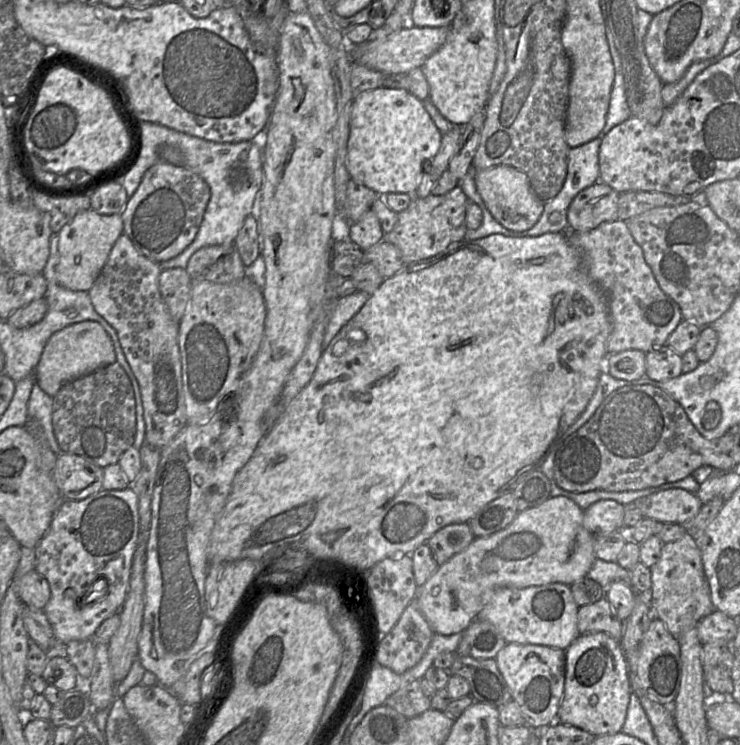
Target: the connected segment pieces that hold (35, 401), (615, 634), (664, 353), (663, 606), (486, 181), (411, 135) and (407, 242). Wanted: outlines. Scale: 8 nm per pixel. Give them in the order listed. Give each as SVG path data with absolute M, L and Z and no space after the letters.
M35 382L28 402L28 419L31 418L39 422L49 447L59 455L63 452L53 430L53 398L46 394Z
M604 596L593 604L579 607L577 627L580 634L604 632L620 642L624 622L616 617L609 601Z
M668 345L646 354L646 375L650 379L666 381L682 373L682 356Z
M688 533L677 541L663 543L660 558L650 569L652 574L651 604L654 617L660 619L674 637L681 636L715 610L701 552Z
M496 165L479 170L475 175L475 184L489 212L506 229L527 231L537 223L543 212L544 201L533 191L527 175L512 166Z
M378 87L355 97L350 115L350 134L346 167L351 179L375 191L378 196L389 193L415 194L424 176L423 163L439 151L442 133L426 111L423 101L405 89Z
M459 185L444 195L413 196L408 208L398 213L394 229L384 239L400 250L405 265L434 257L465 239L467 203L468 198Z

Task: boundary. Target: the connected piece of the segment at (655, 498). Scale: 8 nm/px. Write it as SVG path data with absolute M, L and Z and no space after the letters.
M667 489L634 501L644 518L661 523L685 524L695 518L701 510L698 496L685 489Z

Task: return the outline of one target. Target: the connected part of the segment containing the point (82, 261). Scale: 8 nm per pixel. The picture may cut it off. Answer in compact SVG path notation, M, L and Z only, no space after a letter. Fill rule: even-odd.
M92 208L78 212L59 232L59 261L55 269L58 283L69 290L88 292L123 232L121 214L103 215Z

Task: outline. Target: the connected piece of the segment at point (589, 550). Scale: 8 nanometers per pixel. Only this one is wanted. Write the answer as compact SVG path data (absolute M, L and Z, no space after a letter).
M550 497L536 507L518 512L506 528L487 537L476 537L463 551L440 565L436 572L418 587L415 597L434 634L450 635L466 630L492 598L496 588L525 588L551 583L570 586L586 577L596 560L596 555L593 534L583 525L583 511L567 497Z

